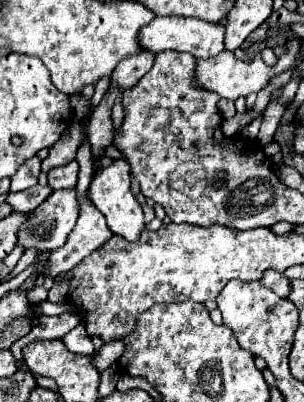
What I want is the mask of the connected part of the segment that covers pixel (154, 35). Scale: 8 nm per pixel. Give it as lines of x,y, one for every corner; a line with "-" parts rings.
156,17
156,21
148,23
140,31
140,45
148,51
152,49
152,53
172,49
172,51
192,53
196,59
208,59
224,51
224,25
208,23
196,17

